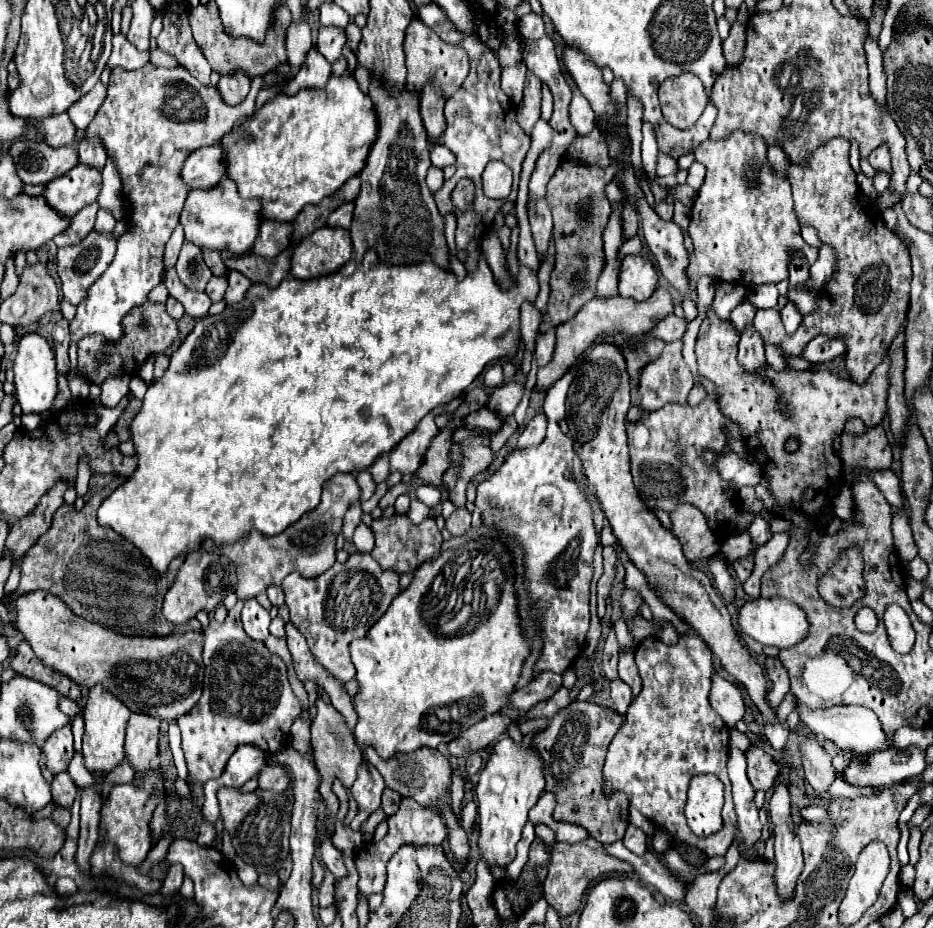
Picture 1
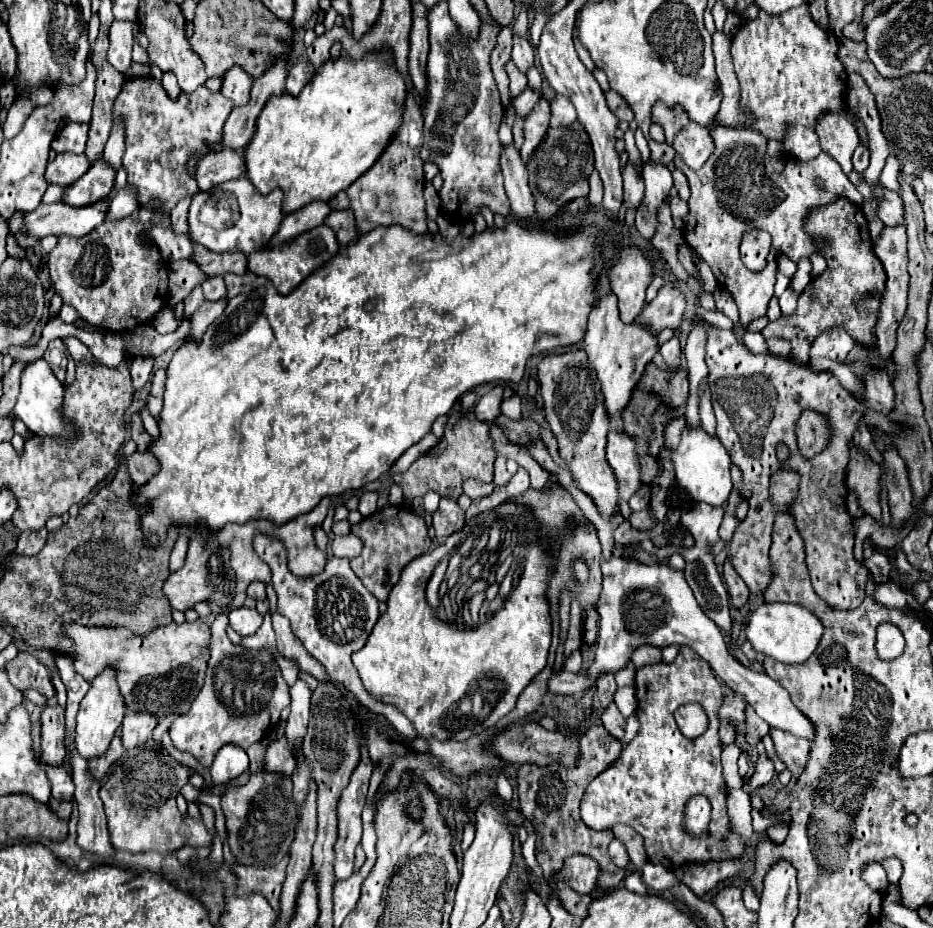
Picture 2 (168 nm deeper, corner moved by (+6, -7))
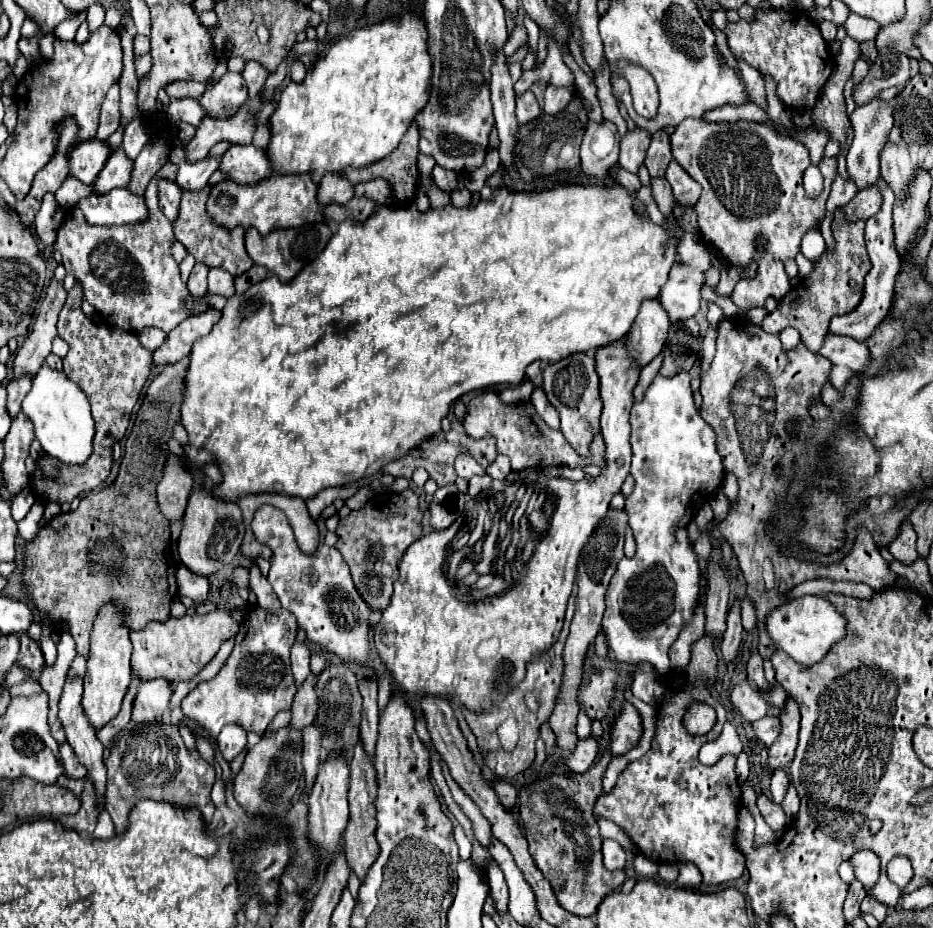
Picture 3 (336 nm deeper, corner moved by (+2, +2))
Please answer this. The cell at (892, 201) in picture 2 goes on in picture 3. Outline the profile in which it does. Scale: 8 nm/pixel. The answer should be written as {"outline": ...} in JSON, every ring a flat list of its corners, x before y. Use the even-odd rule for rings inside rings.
{"outline":[[870,186,856,192,856,196,848,204,844,204,840,210,846,220,856,222,856,220,868,220,870,216,874,216,880,204,882,204,882,196,878,196,878,188]]}

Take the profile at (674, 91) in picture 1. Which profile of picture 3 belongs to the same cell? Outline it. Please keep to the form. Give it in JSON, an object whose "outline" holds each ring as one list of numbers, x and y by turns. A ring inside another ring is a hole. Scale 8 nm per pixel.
{"outline":[[684,120,672,134,672,156,702,186,702,196,696,204,702,238,716,246,730,266,758,264,756,278,740,280,730,296,742,308,742,316,750,308,764,306,770,296,782,300,790,290,784,260,800,252,800,240,806,230,818,226,824,218,826,198,836,176,836,158,821,160,824,190,820,196,808,198,802,186,804,170,810,166,808,150,782,136,772,122,708,124,704,120],[760,240,764,242,764,252,756,250]]}

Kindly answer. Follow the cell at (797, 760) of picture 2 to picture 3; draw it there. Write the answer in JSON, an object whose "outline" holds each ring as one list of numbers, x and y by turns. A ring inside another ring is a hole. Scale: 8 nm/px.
{"outline":[[764,716,762,720,756,720,752,722,752,728,754,728,754,734,760,742,764,742,766,746,770,746,770,742,774,742,778,738,778,718,776,716]]}

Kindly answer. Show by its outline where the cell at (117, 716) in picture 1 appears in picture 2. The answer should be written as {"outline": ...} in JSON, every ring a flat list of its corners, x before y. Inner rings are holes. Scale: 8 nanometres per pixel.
{"outline":[[106,669,90,683,90,691,84,695,84,699,80,703,80,711,76,717,78,719,78,723,76,723,78,755,84,757,86,761,102,757,102,753,106,753,106,749,110,747,112,737,124,719,124,711,126,711,126,705,122,701,122,695,118,693,118,685,114,681,114,671]]}

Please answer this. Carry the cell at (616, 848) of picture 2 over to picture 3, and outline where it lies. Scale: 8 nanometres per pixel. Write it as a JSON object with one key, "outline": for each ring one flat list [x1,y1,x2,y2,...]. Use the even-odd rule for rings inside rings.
{"outline":[[602,840,602,856,604,856,604,866,606,868,610,868,610,870,624,868,626,852,624,852,624,848,618,842]]}

